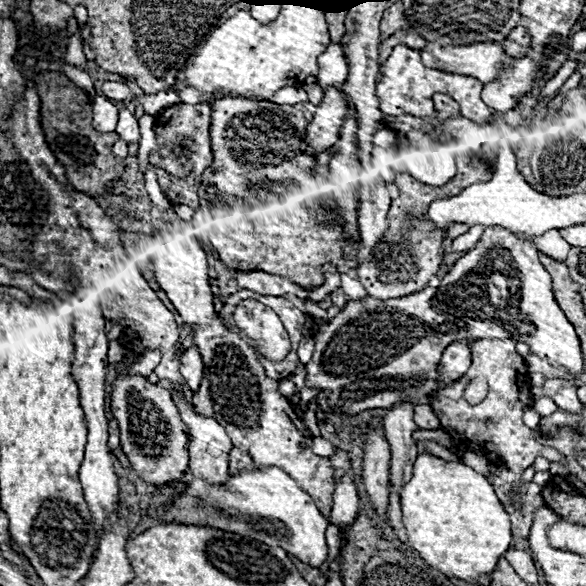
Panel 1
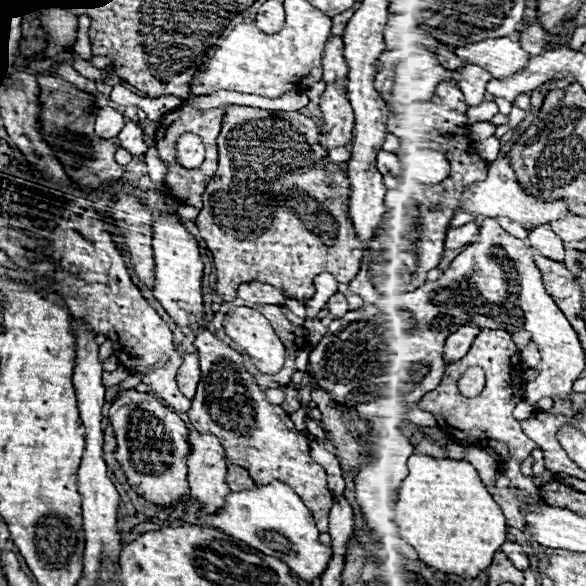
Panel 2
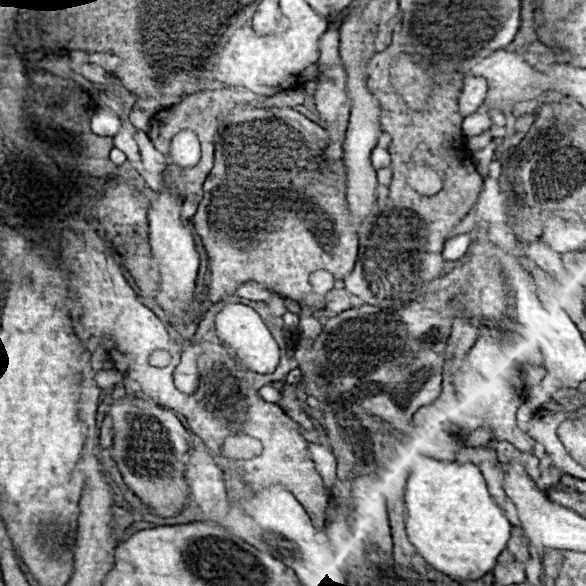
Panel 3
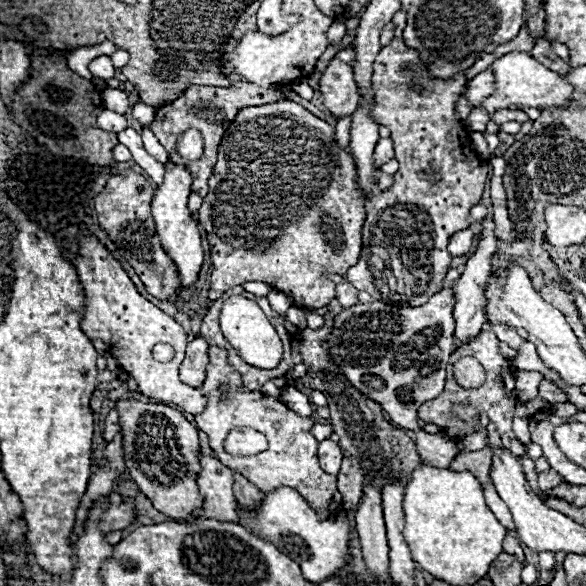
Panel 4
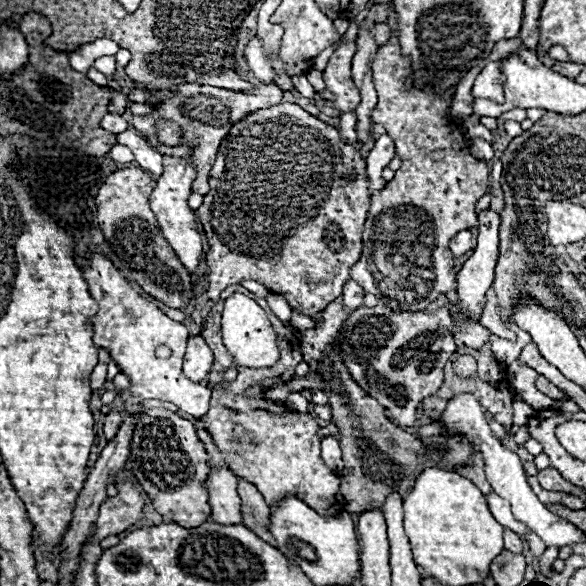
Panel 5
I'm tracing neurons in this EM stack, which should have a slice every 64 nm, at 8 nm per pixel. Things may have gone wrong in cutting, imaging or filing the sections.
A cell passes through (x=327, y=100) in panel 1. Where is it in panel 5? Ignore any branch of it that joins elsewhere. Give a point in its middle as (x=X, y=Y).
(x=338, y=76)

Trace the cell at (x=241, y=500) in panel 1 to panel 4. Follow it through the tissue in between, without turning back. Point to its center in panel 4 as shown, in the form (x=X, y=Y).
(x=321, y=546)

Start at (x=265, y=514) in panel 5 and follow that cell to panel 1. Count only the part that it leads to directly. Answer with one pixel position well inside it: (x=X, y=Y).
(x=240, y=459)

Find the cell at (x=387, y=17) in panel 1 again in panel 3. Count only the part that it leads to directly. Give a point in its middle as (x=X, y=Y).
(x=383, y=38)

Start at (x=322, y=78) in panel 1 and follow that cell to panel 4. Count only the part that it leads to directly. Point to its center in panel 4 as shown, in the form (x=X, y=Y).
(x=337, y=31)

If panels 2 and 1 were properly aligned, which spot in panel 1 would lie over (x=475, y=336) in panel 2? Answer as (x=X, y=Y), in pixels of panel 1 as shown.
(x=480, y=341)

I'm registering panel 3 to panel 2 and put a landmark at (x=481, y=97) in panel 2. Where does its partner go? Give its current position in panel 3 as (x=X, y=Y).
(x=477, y=109)

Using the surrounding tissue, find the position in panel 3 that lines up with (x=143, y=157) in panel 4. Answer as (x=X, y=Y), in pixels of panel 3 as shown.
(x=139, y=162)

